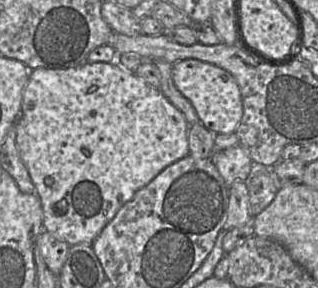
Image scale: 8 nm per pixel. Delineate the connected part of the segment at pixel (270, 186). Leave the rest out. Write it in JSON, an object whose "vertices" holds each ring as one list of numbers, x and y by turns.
{"vertices":[[253,162,251,171,245,181,237,181,243,183,249,191,250,212,255,216,262,212,275,198,277,191,281,188,275,178,273,167,266,167,261,163]]}

